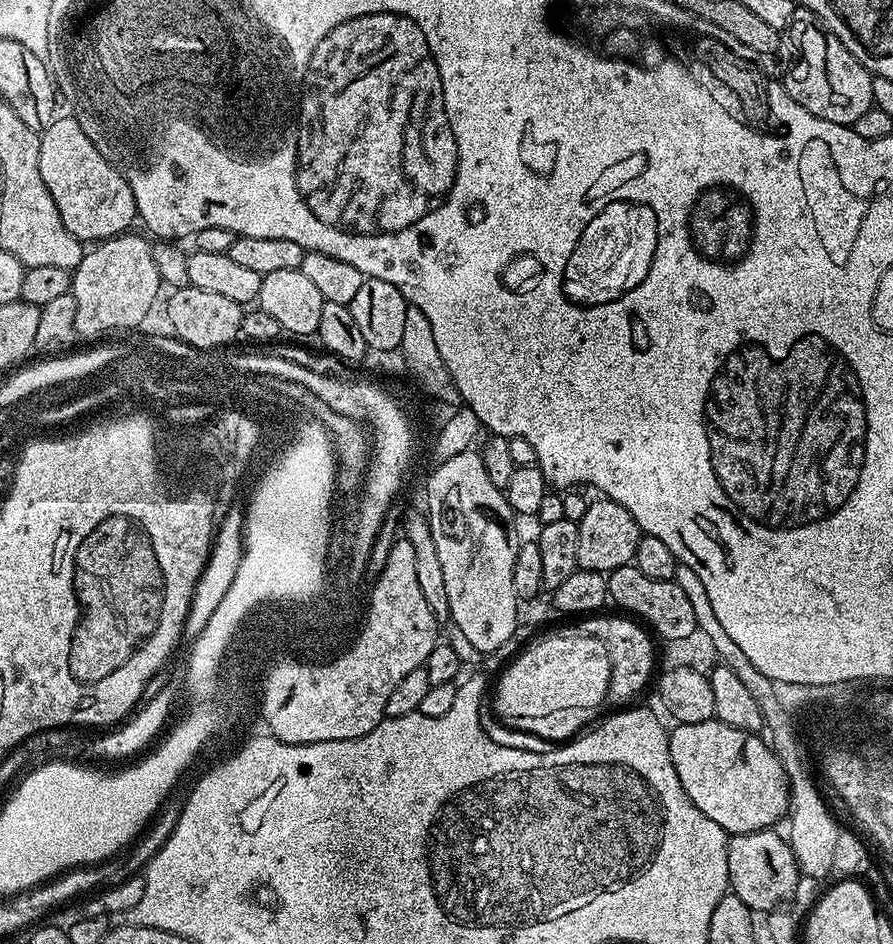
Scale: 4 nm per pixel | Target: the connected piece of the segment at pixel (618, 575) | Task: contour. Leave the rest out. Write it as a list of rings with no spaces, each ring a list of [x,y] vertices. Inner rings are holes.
[[[635,563],[607,573],[606,579],[609,601],[613,605],[616,603],[621,613],[647,625],[657,637],[661,636],[661,641],[680,640],[698,632],[694,609],[690,607],[686,593],[683,592],[682,586],[676,584],[675,579],[648,578],[646,574],[642,574],[642,570],[636,567]]]

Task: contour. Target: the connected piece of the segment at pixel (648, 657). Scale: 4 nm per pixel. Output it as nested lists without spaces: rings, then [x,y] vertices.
[[[592,614],[581,619],[579,631],[583,635],[598,638],[608,648],[612,669],[610,670],[607,703],[609,705],[616,704],[612,706],[624,706],[635,701],[632,699],[647,686],[648,679],[652,676],[652,663],[656,664],[658,660],[658,652],[657,649],[652,649],[653,637],[647,627],[641,626],[635,619],[624,614],[604,615]]]

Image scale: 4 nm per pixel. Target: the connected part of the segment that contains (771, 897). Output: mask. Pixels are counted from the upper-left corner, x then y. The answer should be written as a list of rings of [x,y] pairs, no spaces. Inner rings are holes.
[[[772,828],[729,835],[726,862],[731,895],[742,898],[742,902],[746,902],[746,906],[756,914],[768,914],[780,905],[789,903],[802,877],[789,841]]]

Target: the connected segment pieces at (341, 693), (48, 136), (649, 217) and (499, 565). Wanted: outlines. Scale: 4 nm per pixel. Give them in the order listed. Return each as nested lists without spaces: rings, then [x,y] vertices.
[[[403,538],[397,540],[372,588],[372,601],[368,608],[366,604],[360,637],[356,636],[339,654],[325,659],[325,664],[280,660],[265,674],[258,708],[277,740],[309,744],[370,734],[385,719],[386,702],[398,682],[410,670],[428,663],[430,650],[438,643],[438,621],[418,587],[414,546]]]
[[[61,115],[49,128],[40,132],[40,157],[38,170],[42,170],[42,182],[62,214],[62,226],[81,242],[99,242],[111,236],[123,236],[132,223],[137,223],[136,194],[130,190],[126,178],[108,163],[98,146],[86,138],[75,115]]]
[[[615,200],[604,204],[576,240],[563,276],[564,296],[581,307],[604,305],[636,288],[649,274],[657,248],[657,216],[642,203]]]
[[[466,449],[435,467],[426,488],[426,519],[432,541],[437,547],[438,562],[441,563],[445,576],[446,596],[450,605],[449,619],[460,627],[474,648],[485,654],[502,646],[520,622],[520,601],[516,597],[513,583],[520,537],[518,538],[514,526],[515,513],[506,502],[503,489],[494,486],[486,472],[483,455],[474,451]]]

